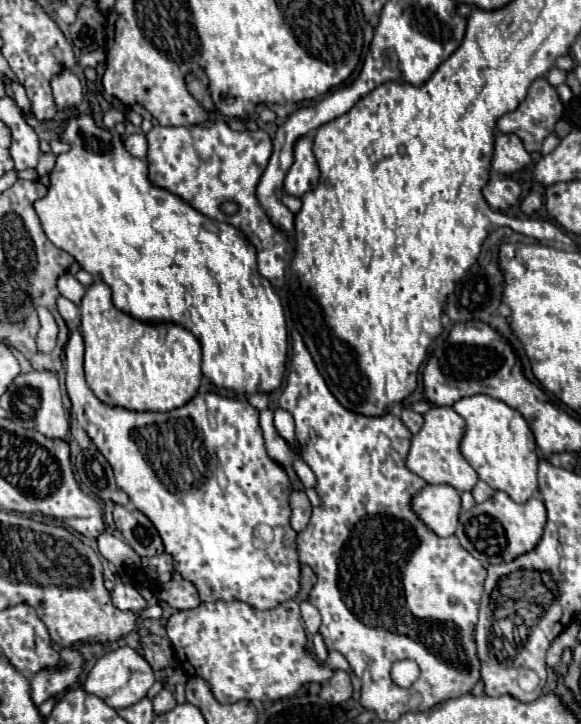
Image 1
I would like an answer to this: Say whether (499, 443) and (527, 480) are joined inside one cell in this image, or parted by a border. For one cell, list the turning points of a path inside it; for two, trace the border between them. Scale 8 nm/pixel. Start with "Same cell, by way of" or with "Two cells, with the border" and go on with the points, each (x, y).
Same cell, by way of (518, 458)

